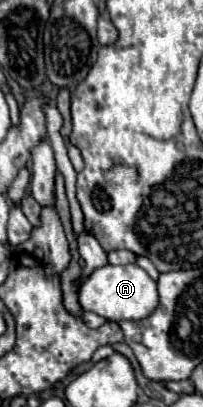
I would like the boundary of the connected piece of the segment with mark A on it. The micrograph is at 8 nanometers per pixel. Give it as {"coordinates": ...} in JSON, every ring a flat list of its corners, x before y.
{"coordinates":[[127,264,127,266,101,266,97,268,85,284,79,288,79,304,83,310,95,312,103,316,105,320,111,322,121,322,121,320,143,320,147,318,155,306,159,304,159,294,157,294,157,282,151,280,151,276,139,268,137,264]]}

